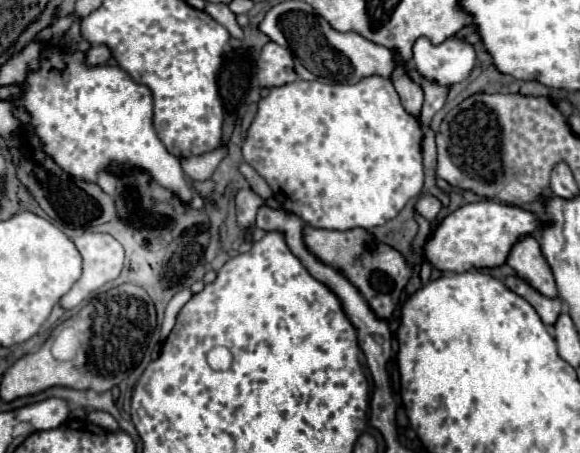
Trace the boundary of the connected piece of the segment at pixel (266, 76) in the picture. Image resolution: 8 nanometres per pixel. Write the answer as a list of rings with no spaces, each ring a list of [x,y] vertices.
[[[267,42],[257,62],[257,76],[261,88],[275,88],[295,82],[297,74],[293,70],[293,58],[289,50],[275,42]]]

